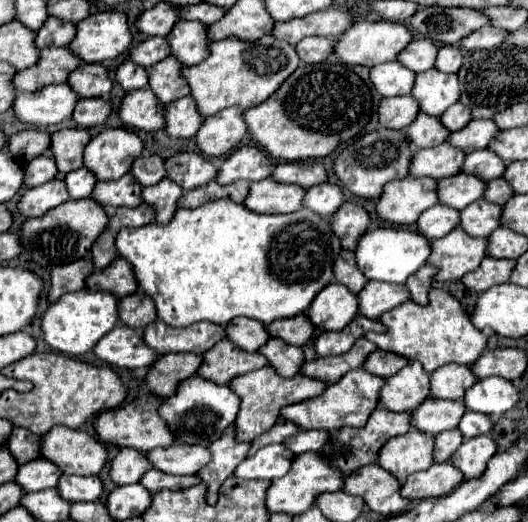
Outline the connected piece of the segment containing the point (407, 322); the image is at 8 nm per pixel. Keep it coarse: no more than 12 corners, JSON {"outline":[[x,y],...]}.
{"outline":[[430,290],[382,314],[380,350],[428,374],[470,366],[486,348],[460,302]]}

